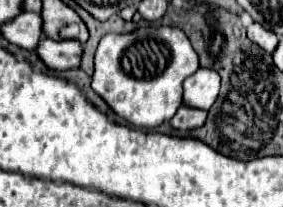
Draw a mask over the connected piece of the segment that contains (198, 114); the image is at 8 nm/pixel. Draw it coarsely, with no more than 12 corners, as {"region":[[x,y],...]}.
{"region":[[181,106],[171,126],[191,130],[203,126],[205,110]]}

